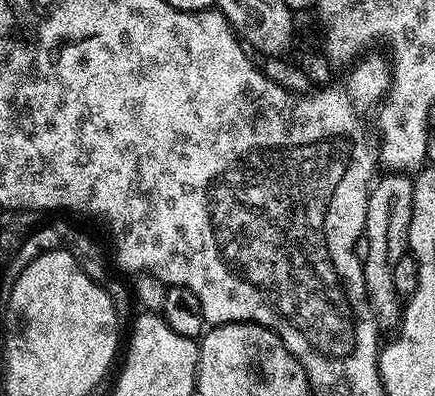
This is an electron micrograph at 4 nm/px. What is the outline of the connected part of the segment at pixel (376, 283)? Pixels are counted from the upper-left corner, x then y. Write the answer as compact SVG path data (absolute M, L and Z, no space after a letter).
M396 171L378 176L367 199L363 234L363 283L373 316L382 330L396 330L401 323L403 298L395 291L395 263L407 256L409 228L413 214L413 177Z

